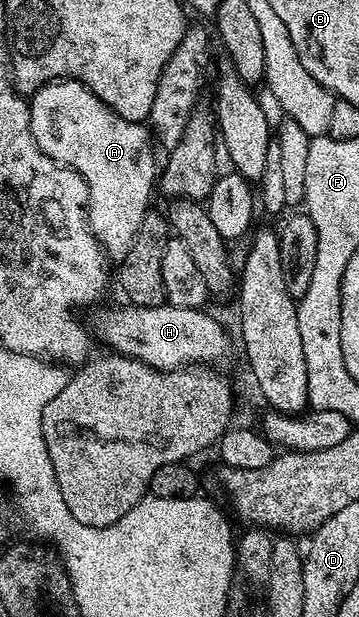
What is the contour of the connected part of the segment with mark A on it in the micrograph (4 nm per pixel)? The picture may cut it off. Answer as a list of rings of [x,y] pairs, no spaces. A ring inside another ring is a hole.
[[[58,80],[41,86],[28,99],[31,116],[31,132],[35,136],[35,144],[48,158],[68,166],[83,176],[89,189],[89,227],[100,246],[105,242],[105,200],[113,202],[113,244],[105,249],[106,255],[114,263],[120,264],[127,256],[135,236],[139,232],[139,224],[143,224],[143,216],[150,209],[149,197],[155,194],[155,166],[153,170],[153,146],[149,143],[149,134],[142,123],[132,122],[119,116],[99,96],[95,96],[82,82]]]

